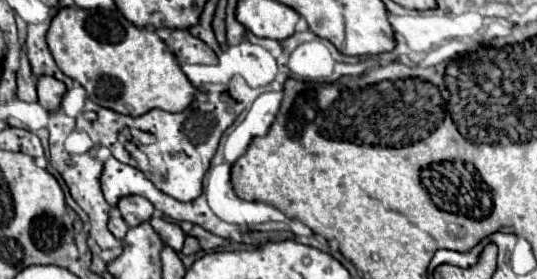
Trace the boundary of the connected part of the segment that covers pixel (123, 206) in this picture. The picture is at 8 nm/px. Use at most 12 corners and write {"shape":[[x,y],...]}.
{"shape":[[126,196],[118,210],[128,226],[148,222],[154,206],[142,196]]}

